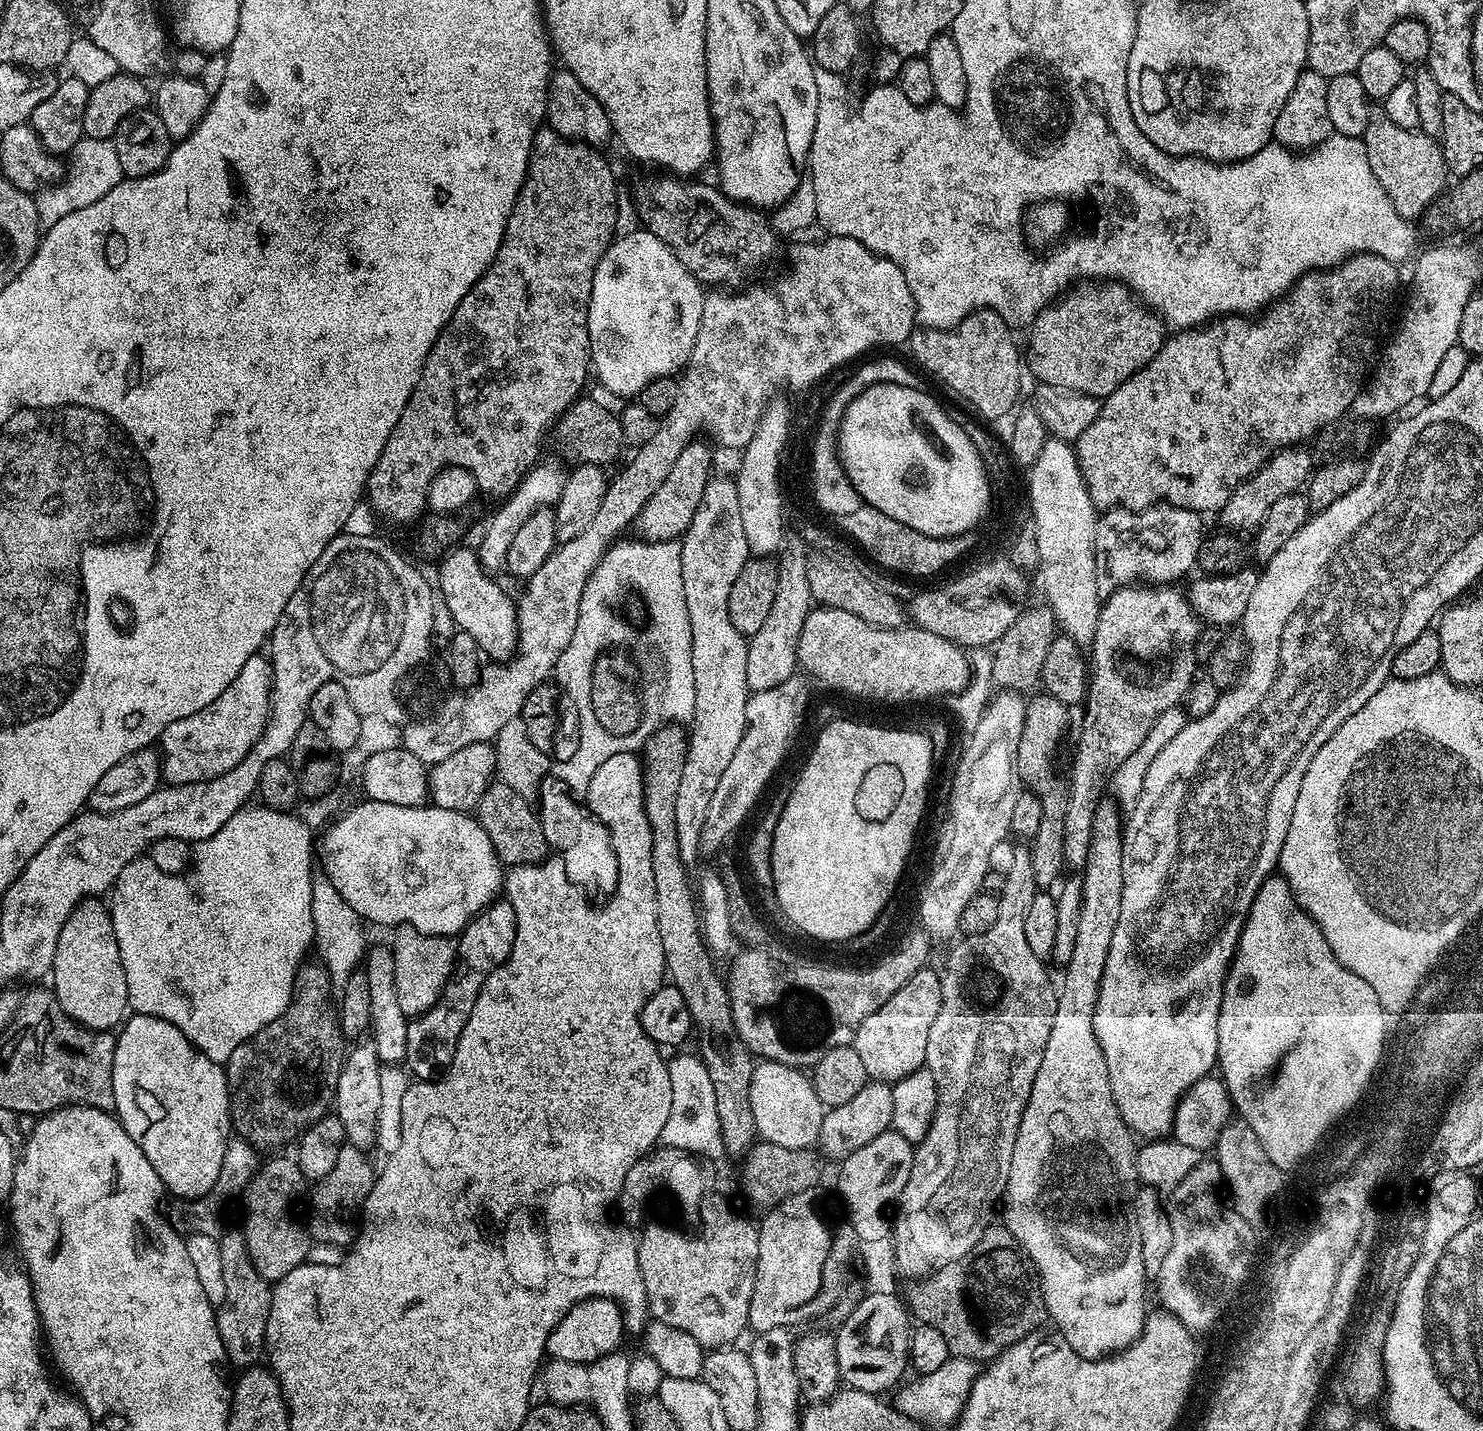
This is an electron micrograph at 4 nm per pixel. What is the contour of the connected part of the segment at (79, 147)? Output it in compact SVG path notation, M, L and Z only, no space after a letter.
M82 139L72 149L70 159L72 165L69 166L68 173L67 168L63 173L64 180L57 179L35 197L41 225L58 222L58 218L66 218L66 214L82 210L82 206L90 206L90 202L98 202L98 198L110 194L110 190L114 190L114 186L118 186L118 182L125 179L122 166L118 163L118 150L112 140Z

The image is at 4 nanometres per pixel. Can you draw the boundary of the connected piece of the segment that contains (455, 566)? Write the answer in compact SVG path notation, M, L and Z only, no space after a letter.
M460 547L449 548L439 561L439 595L449 607L455 627L470 634L489 661L507 662L512 659L516 650L516 600L504 593L504 588L498 581L491 580L493 577L483 567L472 548Z

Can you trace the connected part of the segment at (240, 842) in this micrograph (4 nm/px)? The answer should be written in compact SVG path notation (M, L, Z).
M252 802L247 806L239 808L234 816L226 822L226 826L222 826L222 830L218 830L218 834L214 834L209 840L203 841L202 846L197 847L194 852L194 859L187 872L175 876L174 874L166 874L162 870L158 870L158 866L154 866L151 858L141 858L130 862L126 866L126 870L122 870L122 874L118 874L115 884L110 889L110 911L112 921L114 922L114 934L118 938L118 950L122 954L122 966L126 970L126 986L128 987L128 1006L133 1013L142 1016L153 1016L154 1018L162 1018L166 1022L170 1022L174 1026L178 1026L178 1030L182 1030L182 1034L186 1034L186 1038L194 1045L199 1052L206 1054L206 1058L210 1058L214 1063L224 1066L227 1065L230 1054L234 1054L234 1050L238 1050L238 1046L242 1046L242 1042L246 1042L254 1034L258 1034L258 1030L262 1030L266 1026L270 1026L270 1022L274 1022L274 1018L278 1018L284 1011L288 1009L289 1002L292 1001L292 989L296 986L296 975L298 970L305 963L304 955L310 952L314 944L314 933L312 931L312 911L310 910L310 902L312 901L312 878L314 869L312 869L312 832L308 829L308 824L304 820L299 820L296 814L287 812L275 812L272 808L264 807L263 803Z

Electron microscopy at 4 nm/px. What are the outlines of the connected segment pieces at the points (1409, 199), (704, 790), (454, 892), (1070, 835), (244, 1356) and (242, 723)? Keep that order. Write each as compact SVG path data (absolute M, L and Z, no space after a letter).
M1383 110L1369 111L1362 139L1370 170L1374 178L1378 178L1378 186L1382 186L1390 202L1394 202L1394 210L1406 221L1419 221L1445 191L1444 179L1450 176L1444 167L1441 141L1434 136L1417 134L1411 128L1394 126Z
M709 479L702 494L702 502L680 540L682 590L686 590L686 614L690 618L692 635L690 659L694 665L694 714L688 732L688 757L682 766L682 782L678 782L674 818L678 822L678 850L682 853L682 862L689 866L695 865L696 859L701 859L702 826L706 826L710 798L714 798L714 790L718 790L722 773L726 766L730 766L730 758L734 758L734 750L738 750L738 742L742 742L744 737L746 706L750 695L746 678L748 640L738 630L734 630L734 622L730 622L730 586L734 586L734 578L738 578L742 566L746 566L750 553L746 530L742 530L742 510L738 507L735 479L716 479Z
M362 800L362 803L350 809L340 820L336 821L328 830L322 842L322 856L324 858L323 871L331 884L338 890L340 896L349 902L359 914L360 919L372 924L392 924L399 926L409 924L414 930L422 930L422 934L435 936L459 937L478 913L483 912L489 904L493 903L503 887L504 866L500 863L489 835L473 815L457 810L443 810L433 804L423 804L418 807L396 806L394 803L374 802Z
M1137 582L1135 584L1129 584L1127 588L1117 588L1116 591L1110 593L1103 603L1101 603L1100 613L1098 614L1098 626L1096 627L1094 638L1090 645L1090 679L1088 681L1088 699L1086 701L1086 707L1083 709L1083 711L1085 710L1084 729L1081 730L1080 741L1076 744L1076 757L1072 760L1072 782L1069 781L1066 786L1068 790L1068 802L1065 818L1065 834L1062 839L1062 850L1064 851L1063 867L1065 869L1083 869L1090 852L1090 842L1092 841L1092 819L1102 800L1100 791L1103 788L1105 791L1106 781L1109 779L1110 774L1115 772L1118 766L1122 766L1122 762L1126 762L1126 758L1130 758L1130 754L1134 754L1134 750L1138 750L1138 746L1142 746L1142 742L1146 739L1146 734L1150 734L1150 726L1154 726L1158 714L1162 714L1162 710L1170 710L1177 707L1181 703L1180 699L1183 698L1184 700L1189 695L1190 689L1197 679L1198 673L1196 674L1196 667L1198 667L1198 661L1195 654L1195 646L1199 641L1202 621L1190 606L1187 595L1181 589L1179 592L1176 588L1178 587L1166 584Z
M243 1231L226 1232L219 1237L226 1298L222 1298L222 1302L216 1308L216 1325L222 1338L222 1346L228 1355L229 1365L236 1367L237 1364L238 1369L244 1370L249 1366L259 1365L265 1355L264 1331L268 1311L272 1305L273 1285L264 1280L262 1274L258 1274L254 1262L250 1262Z
M264 654L251 656L238 670L234 682L206 706L206 710L198 710L190 714L190 718L178 718L178 722L170 722L158 741L158 751L162 757L162 776L168 784L189 784L190 782L202 782L210 778L218 778L226 774L226 770L234 770L238 762L242 762L250 750L258 742L258 738L264 733L264 727L268 721L268 711L272 702L272 665L269 657Z

